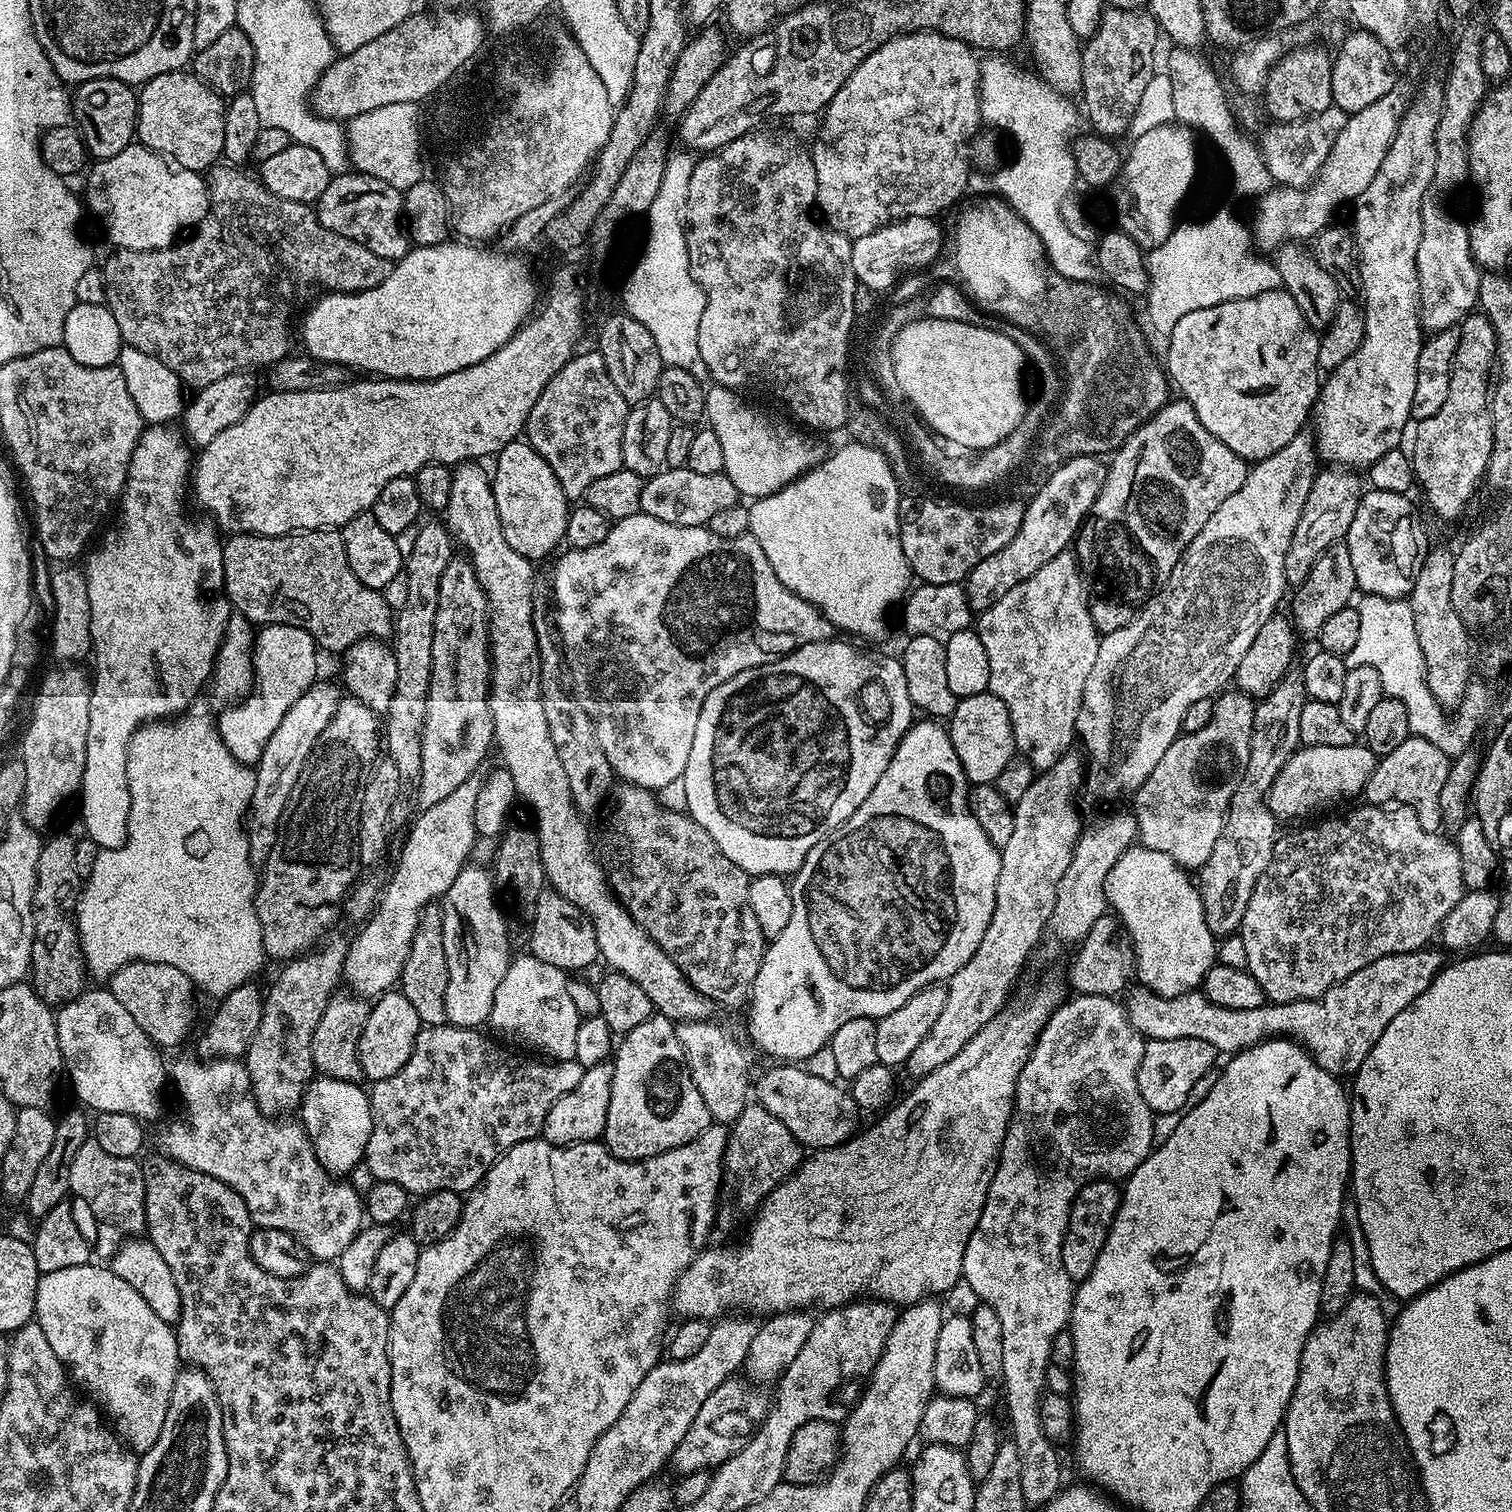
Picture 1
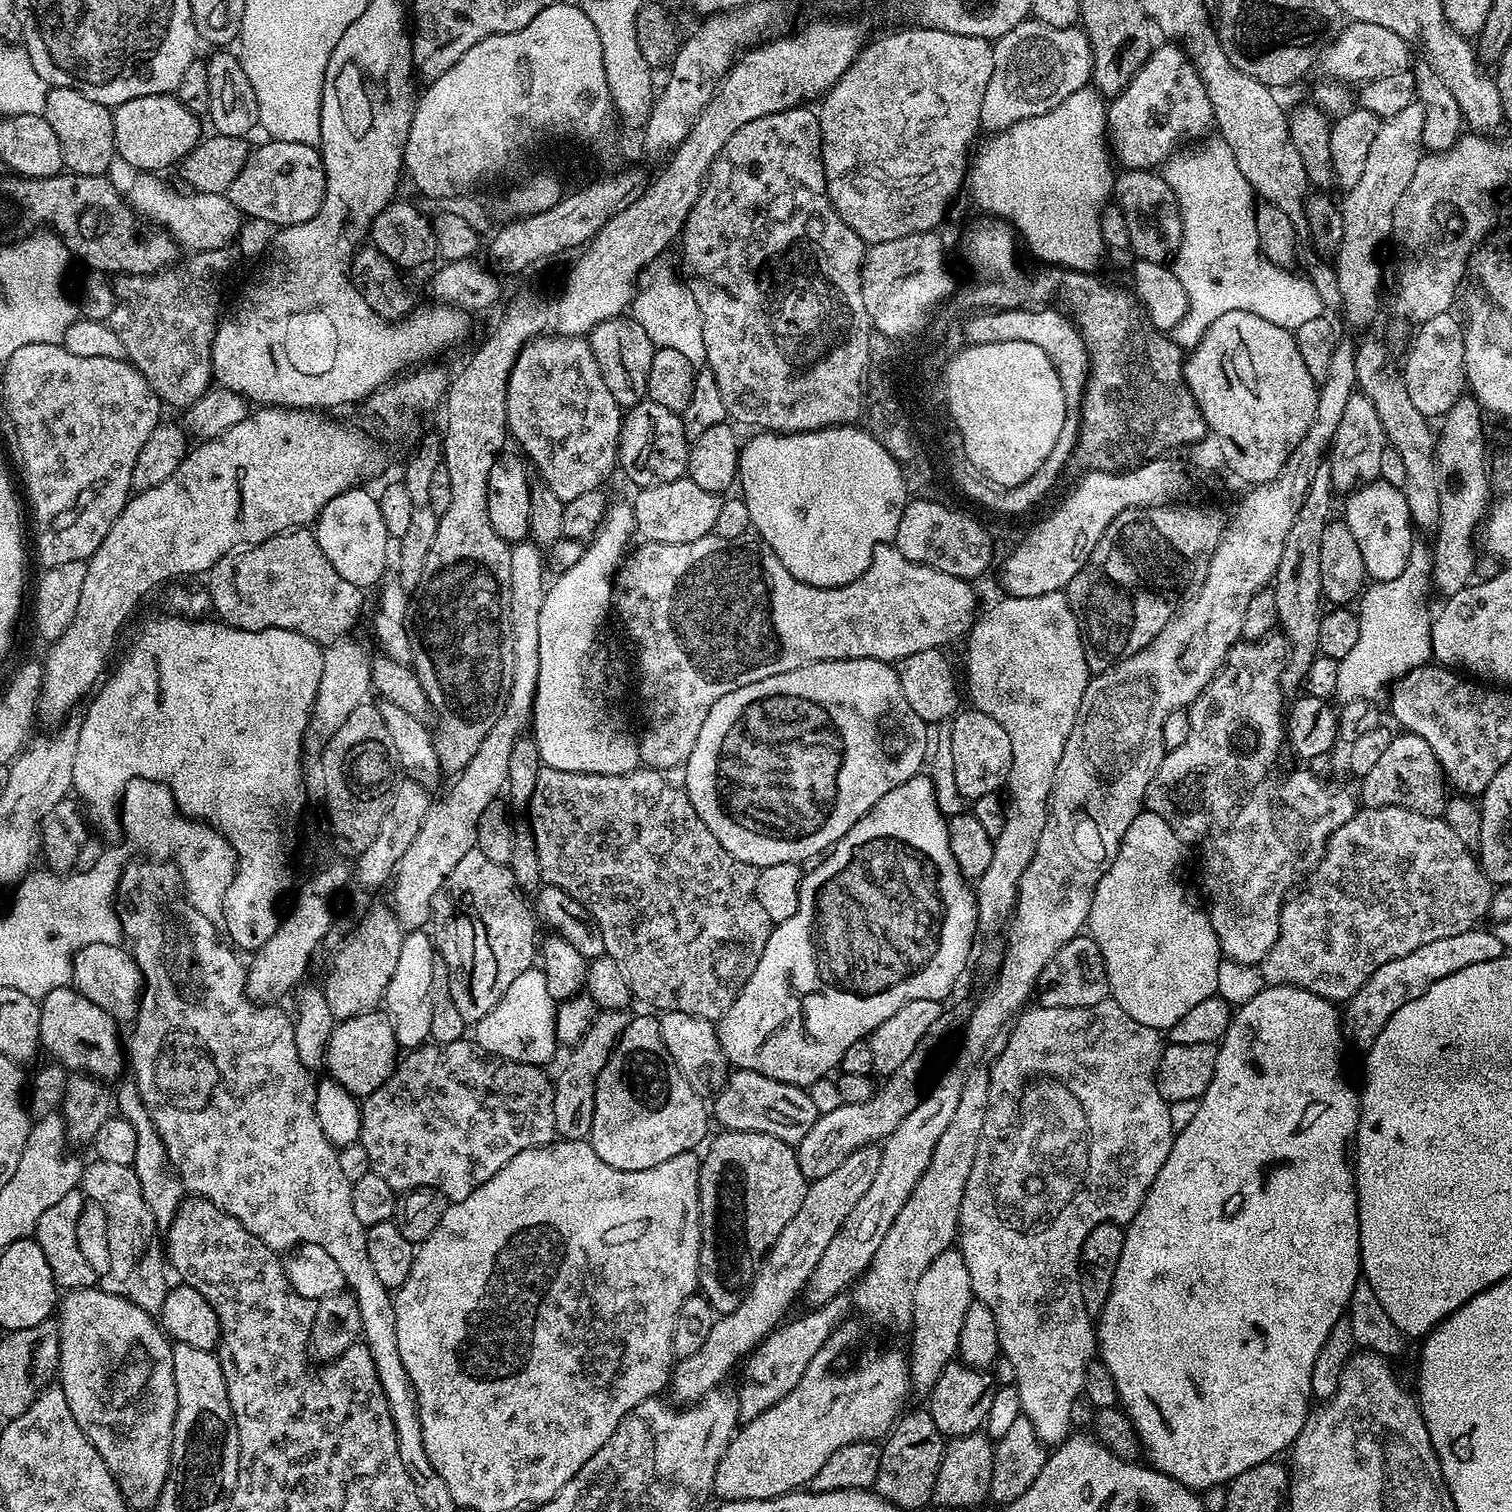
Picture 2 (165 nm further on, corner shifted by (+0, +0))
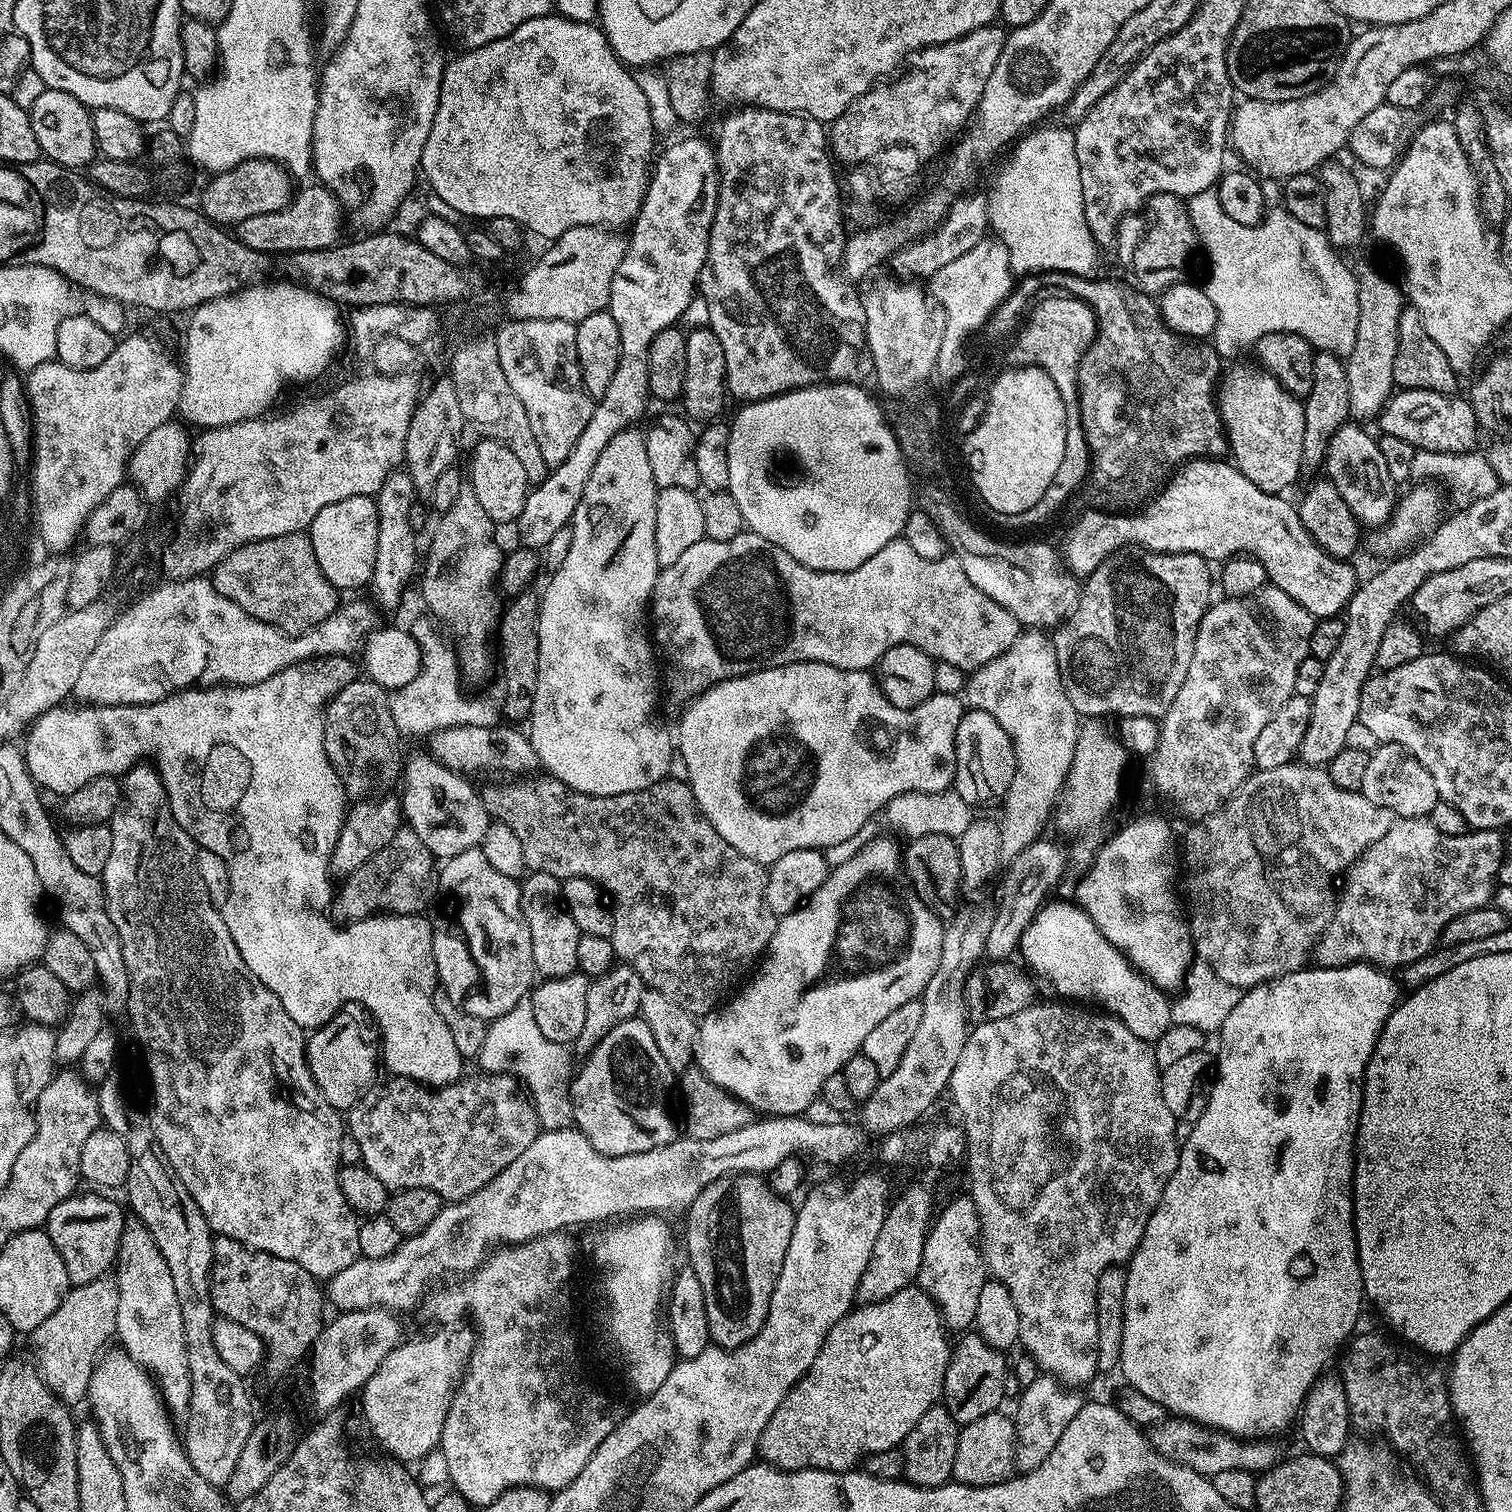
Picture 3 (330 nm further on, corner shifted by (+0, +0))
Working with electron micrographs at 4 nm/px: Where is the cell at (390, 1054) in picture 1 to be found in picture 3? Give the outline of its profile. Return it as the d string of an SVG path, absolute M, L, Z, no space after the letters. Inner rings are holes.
M341 1010L326 1021L321 1028L315 1029L307 1037L306 1051L308 1053L308 1069L326 1102L338 1110L352 1109L362 1097L368 1093L368 1089L377 1083L376 1077L376 1048L364 1037L364 1028L348 1013L348 1010Z

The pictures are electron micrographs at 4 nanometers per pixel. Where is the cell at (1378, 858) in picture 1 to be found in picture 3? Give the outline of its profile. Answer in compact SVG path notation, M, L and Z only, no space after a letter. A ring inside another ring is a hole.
M1428 818L1393 819L1390 830L1344 873L1338 888L1336 909L1314 949L1315 963L1321 968L1366 963L1396 970L1396 967L1399 969L1422 959L1437 947L1444 927L1454 922L1458 914L1483 908L1493 899L1506 849L1506 842L1500 836L1503 835L1496 830L1469 830L1464 836L1442 834L1442 830L1438 830Z

